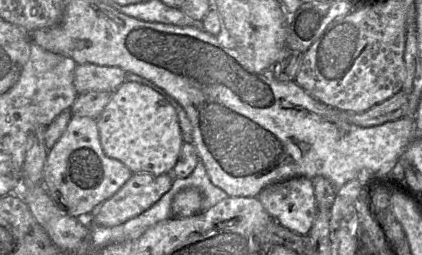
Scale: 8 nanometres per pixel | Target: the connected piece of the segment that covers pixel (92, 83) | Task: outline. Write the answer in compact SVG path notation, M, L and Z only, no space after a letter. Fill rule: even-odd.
M77 64L74 86L78 95L92 91L114 92L125 82L127 72L116 66Z

